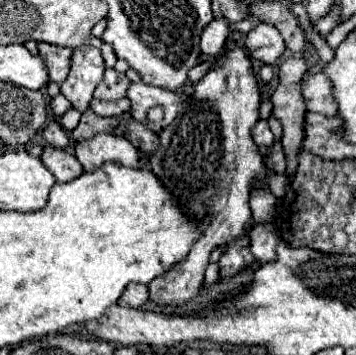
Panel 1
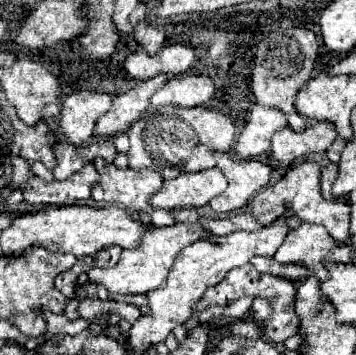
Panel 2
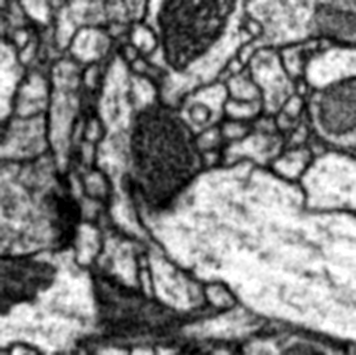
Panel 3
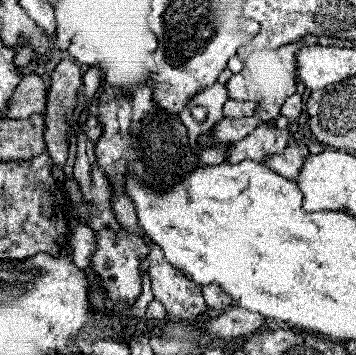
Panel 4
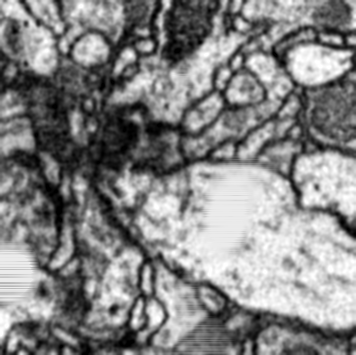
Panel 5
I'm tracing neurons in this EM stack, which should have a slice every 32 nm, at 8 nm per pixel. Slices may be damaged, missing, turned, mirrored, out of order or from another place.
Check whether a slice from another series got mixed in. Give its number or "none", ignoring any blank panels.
2

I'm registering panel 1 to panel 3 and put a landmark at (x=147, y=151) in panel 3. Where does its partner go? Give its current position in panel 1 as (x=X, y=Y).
(x=208, y=151)

